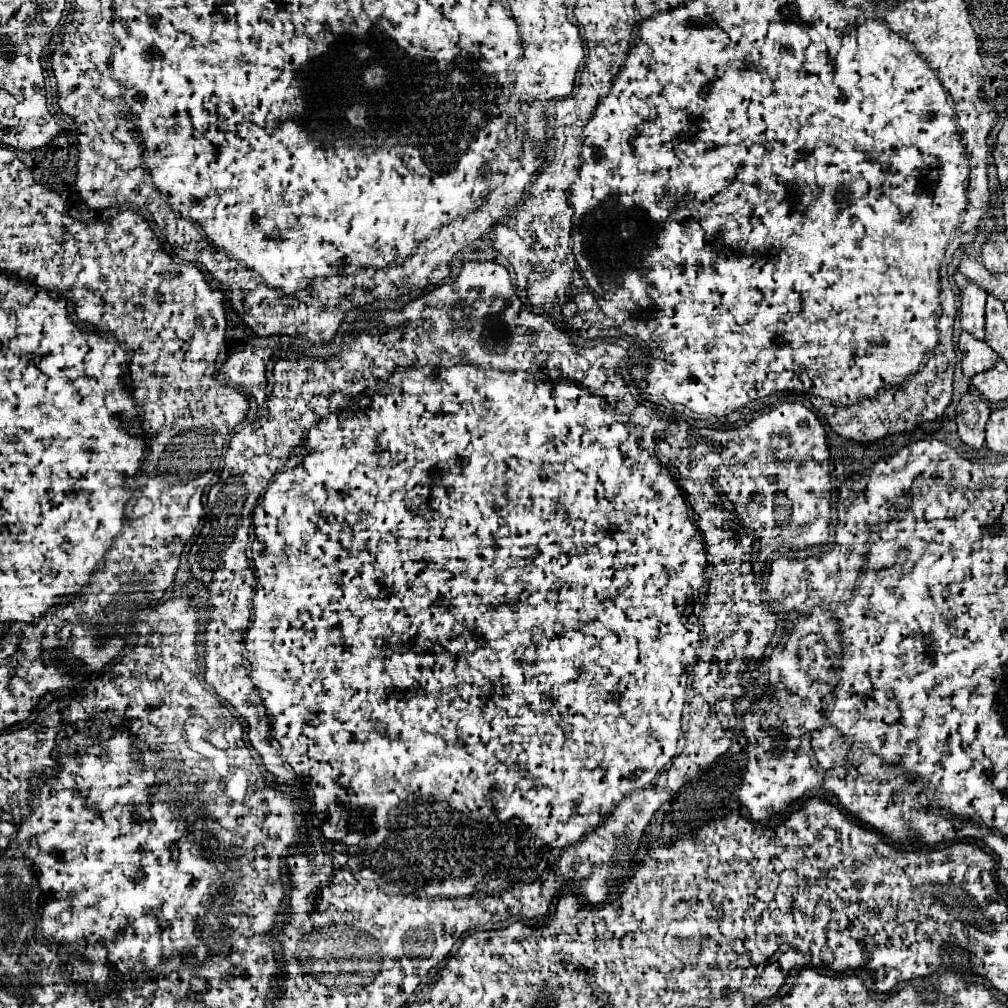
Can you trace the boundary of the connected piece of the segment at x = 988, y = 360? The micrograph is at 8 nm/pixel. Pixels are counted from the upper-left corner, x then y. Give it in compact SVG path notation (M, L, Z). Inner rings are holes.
M966 331L960 333L958 349L962 353L962 371L966 377L984 373L992 369L998 361L998 355L994 355L994 351L988 347L986 341L978 341L972 335L966 335Z

